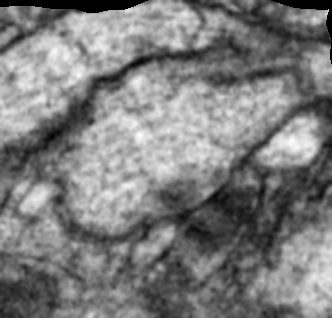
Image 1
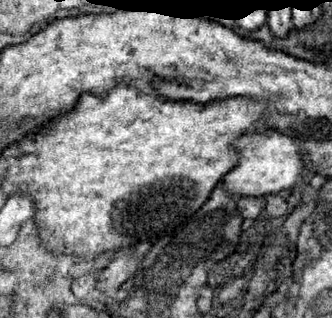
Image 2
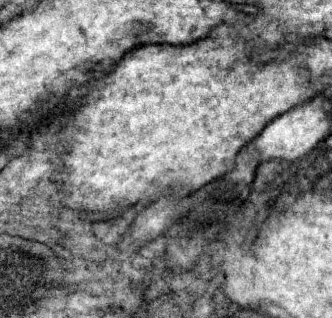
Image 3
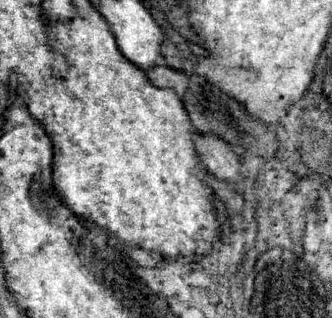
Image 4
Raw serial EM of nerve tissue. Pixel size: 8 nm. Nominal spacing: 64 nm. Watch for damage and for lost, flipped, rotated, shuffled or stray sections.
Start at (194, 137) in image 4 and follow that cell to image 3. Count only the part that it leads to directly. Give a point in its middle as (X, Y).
(156, 217)

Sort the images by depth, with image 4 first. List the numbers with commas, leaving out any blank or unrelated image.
4, 3, 1, 2

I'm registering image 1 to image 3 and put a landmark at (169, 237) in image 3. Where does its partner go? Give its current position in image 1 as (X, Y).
(181, 250)

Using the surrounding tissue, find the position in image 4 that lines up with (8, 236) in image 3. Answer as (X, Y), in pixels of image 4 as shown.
(248, 314)

